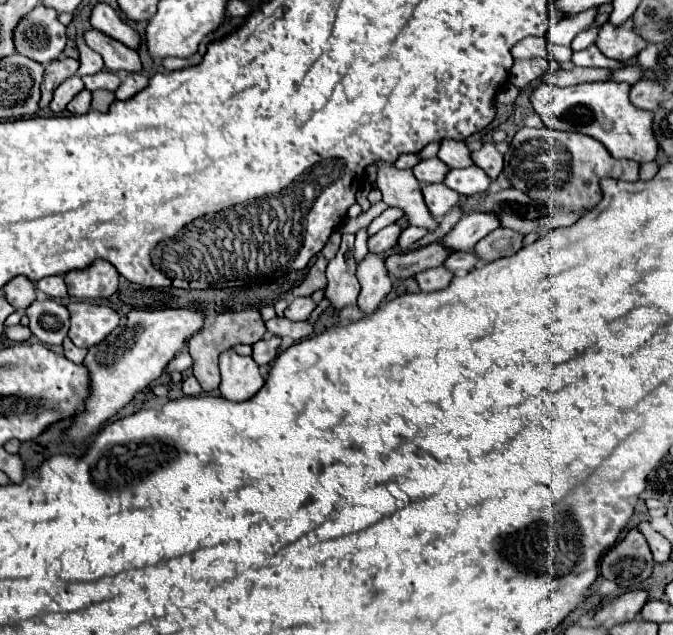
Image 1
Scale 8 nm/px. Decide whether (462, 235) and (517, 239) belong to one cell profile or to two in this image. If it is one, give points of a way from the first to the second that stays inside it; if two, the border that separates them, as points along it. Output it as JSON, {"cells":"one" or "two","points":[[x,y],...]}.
{"cells":"two","points":[[474,251],[481,238],[501,227]]}

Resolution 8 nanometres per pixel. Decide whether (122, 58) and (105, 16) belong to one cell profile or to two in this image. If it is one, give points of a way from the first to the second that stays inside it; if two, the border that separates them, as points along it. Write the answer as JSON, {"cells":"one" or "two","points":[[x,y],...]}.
{"cells":"two","points":[[93,29],[103,32],[103,34],[110,36],[113,40],[117,40],[117,42],[124,44],[128,49],[133,49],[137,51]]}

